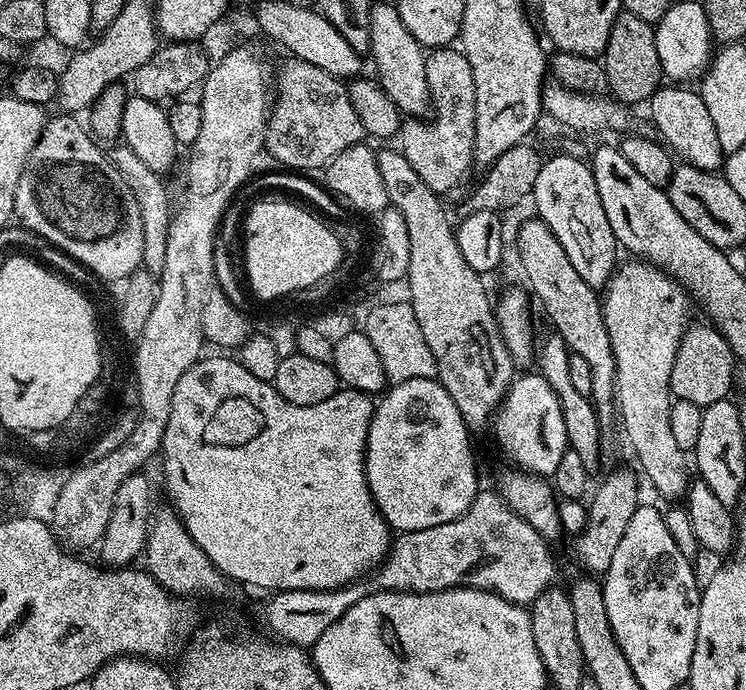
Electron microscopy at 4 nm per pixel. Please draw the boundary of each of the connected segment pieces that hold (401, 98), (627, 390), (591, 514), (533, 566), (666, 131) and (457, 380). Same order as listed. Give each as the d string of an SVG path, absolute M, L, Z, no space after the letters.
M373 3L368 9L368 29L370 30L370 57L376 63L375 79L390 94L394 106L405 117L420 118L429 111L430 101L426 86L426 49L418 43L414 34L406 30L400 17L399 7L392 4Z
M634 262L638 264L621 263L619 267L612 273L612 279L608 281L602 292L602 303L604 306L604 325L606 326L606 334L610 334L610 346L614 350L614 358L616 359L616 406L618 409L619 419L624 419L624 432L628 435L628 444L636 451L636 460L640 463L639 471L648 475L648 480L652 483L652 488L660 496L672 500L668 502L676 502L676 500L685 495L690 488L690 475L688 476L688 468L690 472L690 456L689 453L683 452L678 446L678 441L674 439L674 434L670 431L670 406L674 399L671 388L668 387L670 382L670 370L674 366L674 358L680 349L680 340L690 327L690 319L688 320L688 304L690 305L690 296L683 286L676 280L672 279L668 273L663 272L661 268L657 268L655 264L647 262Z
M620 468L617 472L612 472L600 484L600 489L596 493L591 493L592 500L588 504L588 521L584 531L575 537L576 556L580 559L581 569L592 574L603 574L607 572L610 561L614 554L618 554L619 544L622 542L622 533L626 531L626 526L630 518L634 515L634 510L642 503L640 497L640 484L636 481L637 473L631 472L628 468Z
M481 490L477 492L474 502L461 516L442 526L430 526L426 530L399 533L391 541L388 555L380 567L375 569L375 587L382 592L437 592L447 588L477 588L487 592L496 592L515 604L530 606L538 594L547 592L557 583L556 560L552 557L549 541L530 526L500 497L499 491Z
M661 86L653 94L650 107L652 107L652 120L656 123L659 139L683 163L694 166L698 170L707 172L720 172L724 167L726 153L718 142L718 133L714 121L706 110L706 105L700 97L699 91L688 86Z
M395 147L379 149L376 152L378 170L382 174L382 186L386 186L386 194L391 207L402 214L406 222L406 231L410 234L410 266L406 277L408 284L407 299L413 308L418 325L422 328L422 335L430 346L437 362L437 377L441 386L454 398L454 406L458 406L458 414L466 422L466 426L473 432L480 432L484 427L493 423L496 410L504 401L504 395L514 379L514 365L510 354L506 350L504 340L500 336L500 327L496 324L493 297L488 297L488 288L484 285L485 277L475 272L462 258L462 250L458 250L456 233L449 213L444 213L441 197L410 167L410 162Z

